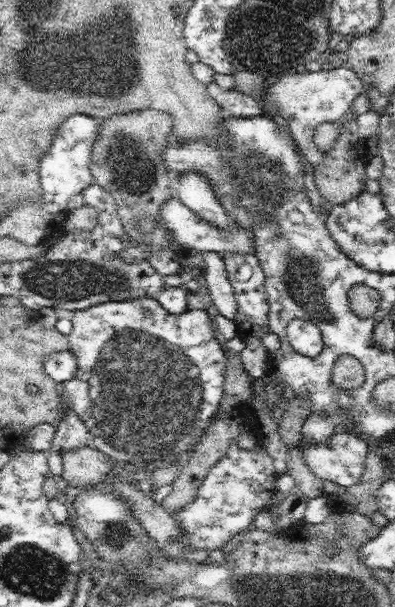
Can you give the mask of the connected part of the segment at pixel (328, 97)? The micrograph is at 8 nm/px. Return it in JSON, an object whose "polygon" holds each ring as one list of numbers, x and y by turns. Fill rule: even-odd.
{"polygon":[[340,62,335,63,335,67,329,71,310,70,310,72,286,74,282,80,265,89,260,100,268,111,292,132,301,155,316,168,326,158,326,153,318,150,314,145,313,136,316,128,322,122,340,120,351,110,354,99,364,92,362,80,356,75,356,71]]}

